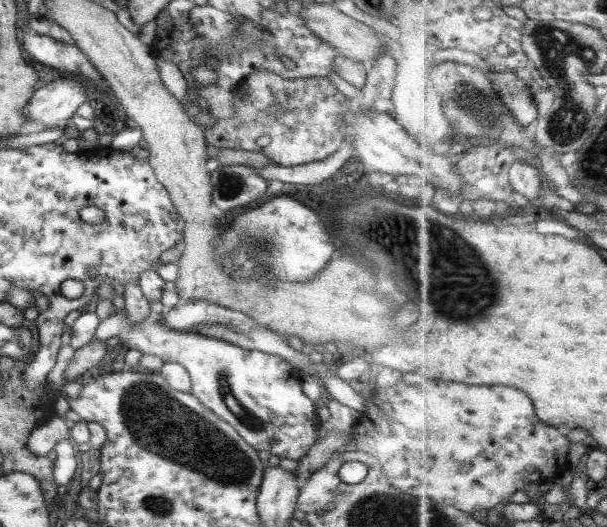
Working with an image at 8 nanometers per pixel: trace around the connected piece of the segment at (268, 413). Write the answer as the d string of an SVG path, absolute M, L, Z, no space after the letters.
M113 310L104 320L99 320L93 337L101 343L120 341L129 349L136 349L143 355L156 355L163 362L179 363L188 374L191 382L190 393L216 417L225 421L236 433L257 451L268 451L272 455L298 460L310 449L317 436L321 421L315 414L315 404L302 393L303 379L297 368L288 365L281 357L261 351L240 349L221 339L204 337L197 333L181 333L168 329L159 323L161 314L151 315L139 323L129 323L125 310Z

